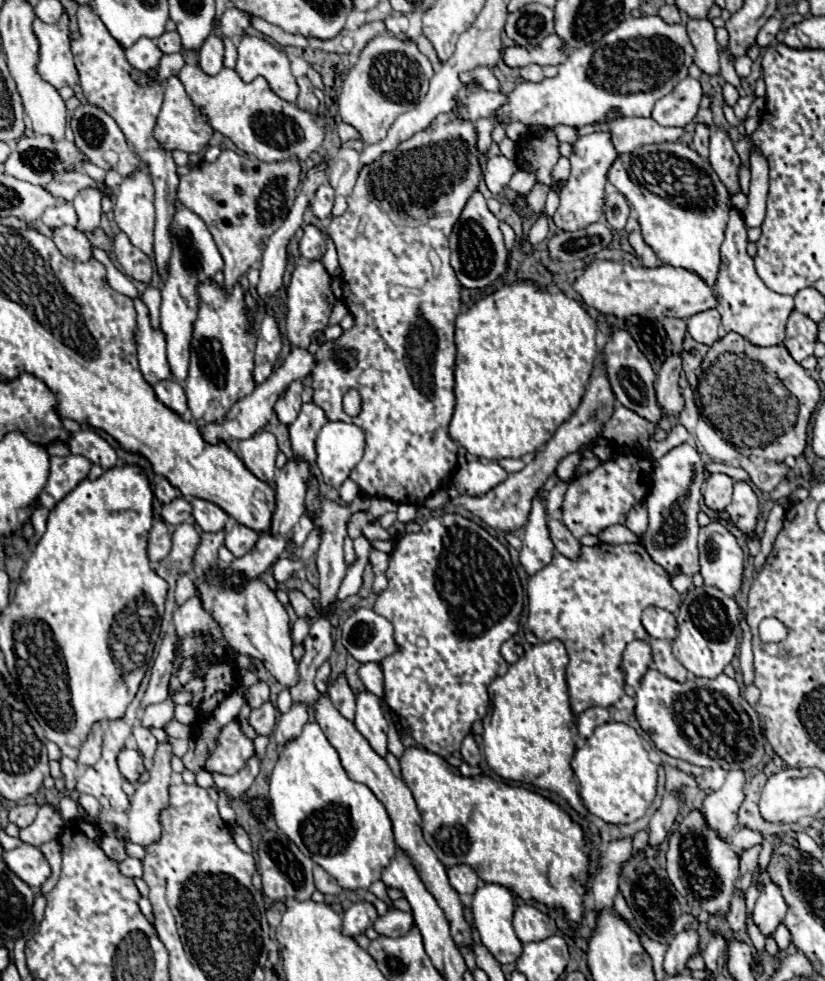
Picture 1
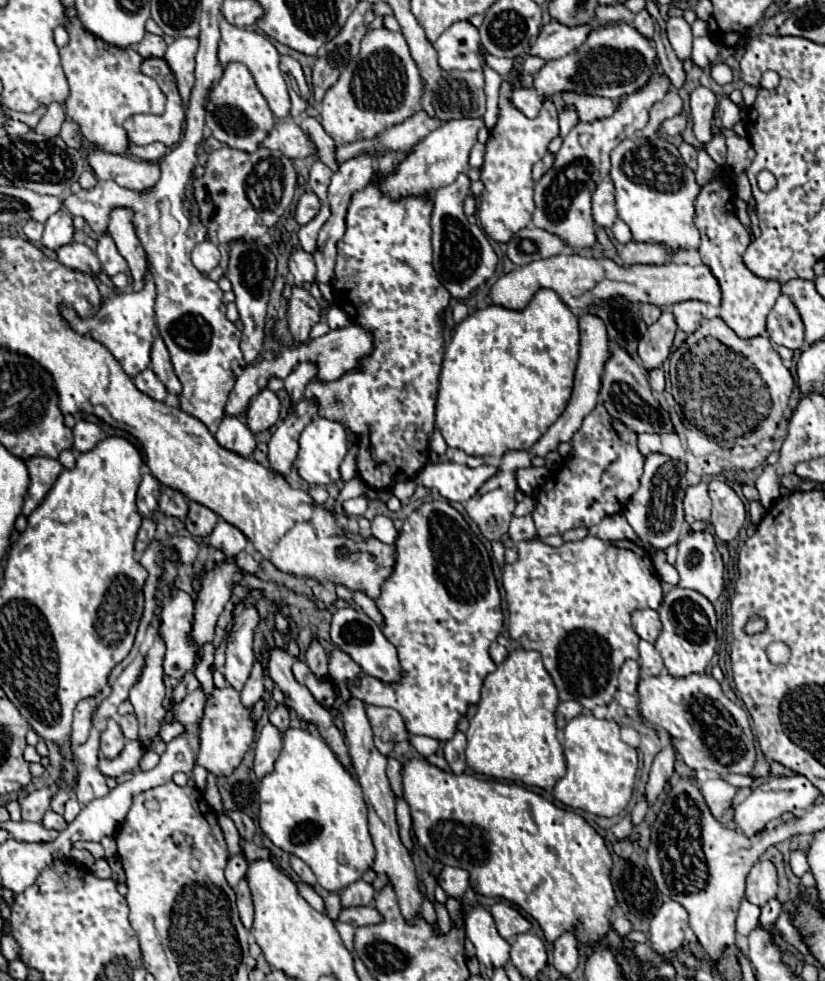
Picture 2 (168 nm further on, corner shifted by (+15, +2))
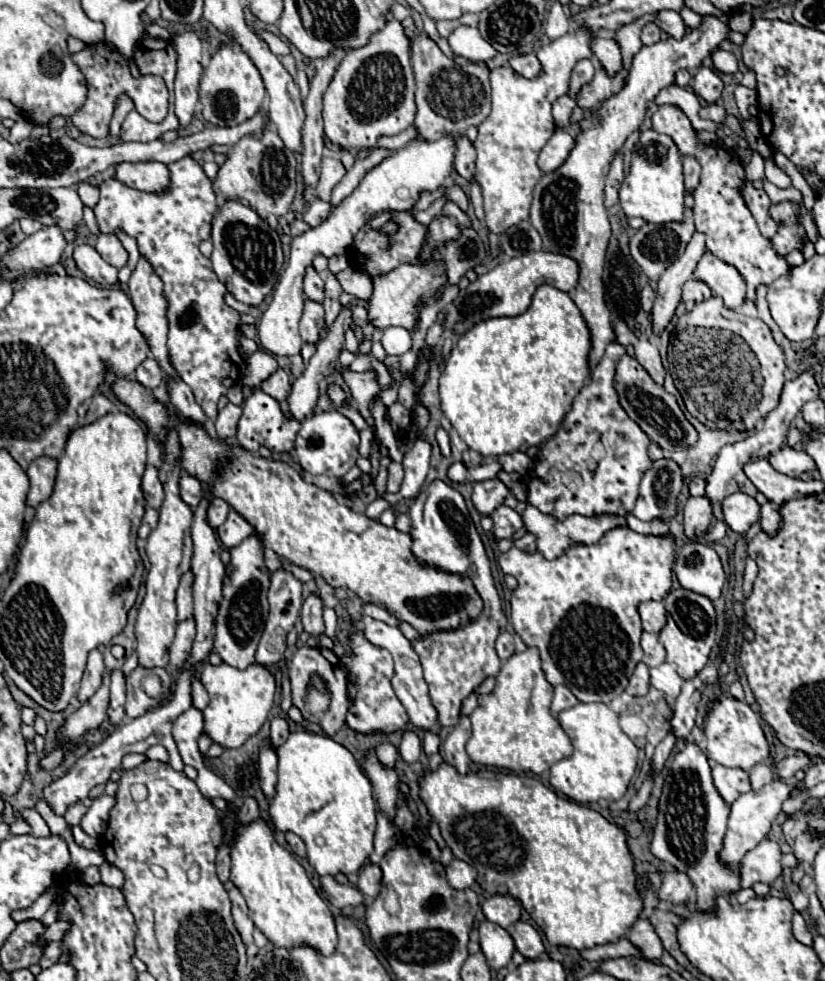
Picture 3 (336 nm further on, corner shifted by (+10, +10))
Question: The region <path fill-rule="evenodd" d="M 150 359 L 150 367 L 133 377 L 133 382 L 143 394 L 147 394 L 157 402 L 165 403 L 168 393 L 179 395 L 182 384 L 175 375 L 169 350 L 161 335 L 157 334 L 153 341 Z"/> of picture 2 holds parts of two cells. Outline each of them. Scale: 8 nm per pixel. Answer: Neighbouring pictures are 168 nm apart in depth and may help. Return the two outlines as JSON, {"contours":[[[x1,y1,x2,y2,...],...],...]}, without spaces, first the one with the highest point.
{"contours":[[[156,335,150,350,150,369,165,384,168,393,179,395,182,389,181,381,175,375,173,364,171,364,169,350,165,346,165,341,161,339,161,335]],[[148,368,137,374,137,376,133,377,133,382,143,394,147,394,157,402,165,403,168,390,166,390,165,384,157,378,152,369]]]}

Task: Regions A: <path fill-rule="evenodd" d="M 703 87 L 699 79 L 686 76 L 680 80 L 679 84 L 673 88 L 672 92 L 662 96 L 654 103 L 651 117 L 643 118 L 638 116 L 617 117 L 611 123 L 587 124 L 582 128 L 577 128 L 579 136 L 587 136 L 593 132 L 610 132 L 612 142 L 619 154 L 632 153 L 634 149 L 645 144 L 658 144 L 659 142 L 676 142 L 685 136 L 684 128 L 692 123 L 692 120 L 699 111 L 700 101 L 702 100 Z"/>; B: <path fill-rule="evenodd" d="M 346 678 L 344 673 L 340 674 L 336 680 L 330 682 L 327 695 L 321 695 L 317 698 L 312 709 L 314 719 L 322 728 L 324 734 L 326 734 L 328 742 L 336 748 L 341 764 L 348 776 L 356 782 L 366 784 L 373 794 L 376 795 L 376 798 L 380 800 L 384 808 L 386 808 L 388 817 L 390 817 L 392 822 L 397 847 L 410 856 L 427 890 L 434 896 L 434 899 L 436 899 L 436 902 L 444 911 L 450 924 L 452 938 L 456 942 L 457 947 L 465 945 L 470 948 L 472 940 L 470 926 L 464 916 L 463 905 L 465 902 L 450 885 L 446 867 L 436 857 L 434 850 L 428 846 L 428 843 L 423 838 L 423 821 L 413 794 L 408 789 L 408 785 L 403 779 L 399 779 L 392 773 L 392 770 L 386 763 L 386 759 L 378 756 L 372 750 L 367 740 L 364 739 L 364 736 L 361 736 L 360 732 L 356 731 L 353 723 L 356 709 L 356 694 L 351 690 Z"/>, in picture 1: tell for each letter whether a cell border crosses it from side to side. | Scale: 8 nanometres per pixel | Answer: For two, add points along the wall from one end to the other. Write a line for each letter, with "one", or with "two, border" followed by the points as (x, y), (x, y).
A: two, border (650, 117), (662, 125), (677, 125), (683, 128)
B: two, border (327, 694), (337, 710), (352, 721)

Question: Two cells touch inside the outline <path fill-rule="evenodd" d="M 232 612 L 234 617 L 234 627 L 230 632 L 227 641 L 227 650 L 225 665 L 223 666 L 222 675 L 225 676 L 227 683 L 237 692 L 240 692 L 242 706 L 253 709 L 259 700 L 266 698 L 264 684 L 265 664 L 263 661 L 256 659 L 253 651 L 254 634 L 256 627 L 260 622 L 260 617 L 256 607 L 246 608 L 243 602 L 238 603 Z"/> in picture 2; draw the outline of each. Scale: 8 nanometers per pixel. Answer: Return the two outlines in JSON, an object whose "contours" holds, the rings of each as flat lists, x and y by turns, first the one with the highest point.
{"contours":[[[243,602,234,608,234,627,228,637,222,675,234,690,241,693,255,665,253,637,260,617,256,607,246,608]],[[256,659,251,676,240,693,241,703,245,708,253,709,259,700,266,698,266,690,263,686,264,674,264,662]]]}

